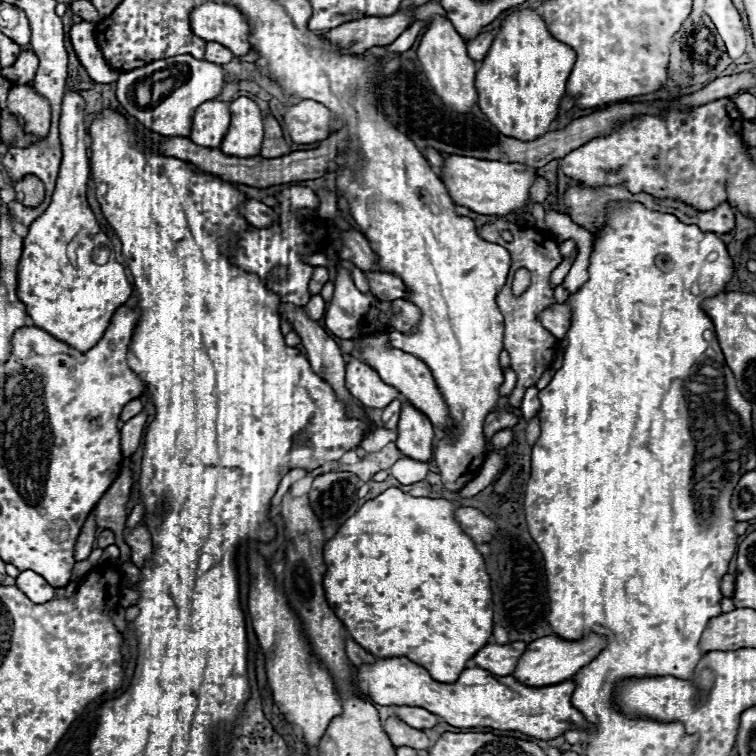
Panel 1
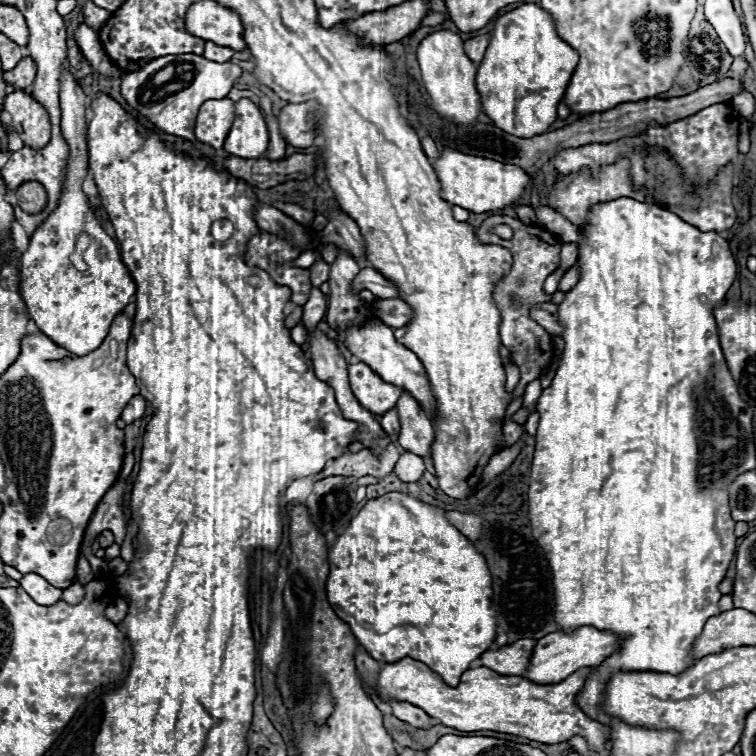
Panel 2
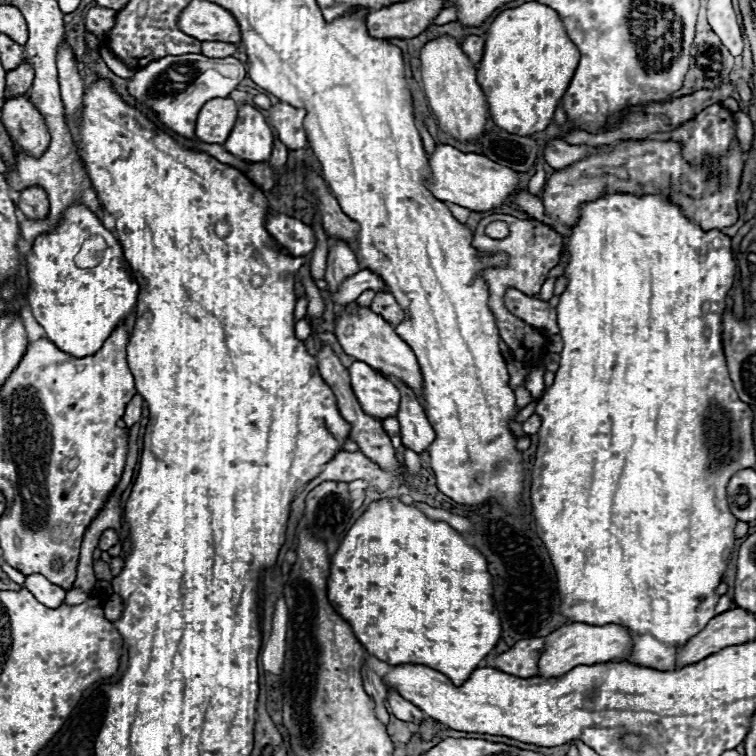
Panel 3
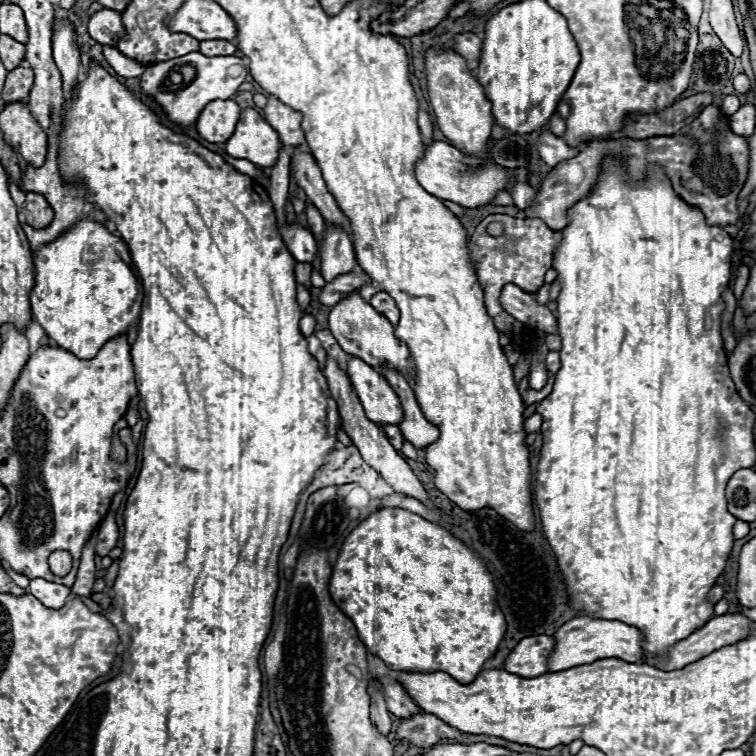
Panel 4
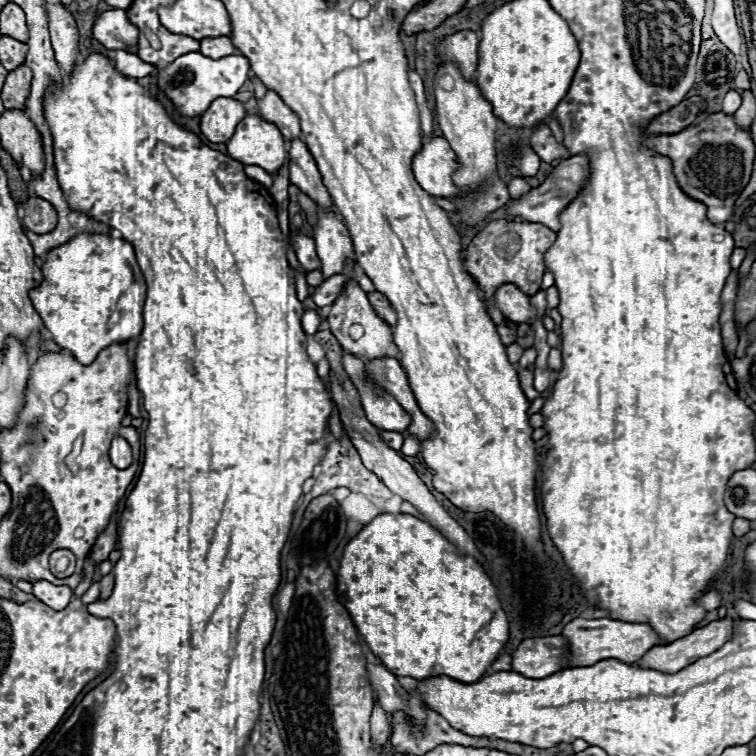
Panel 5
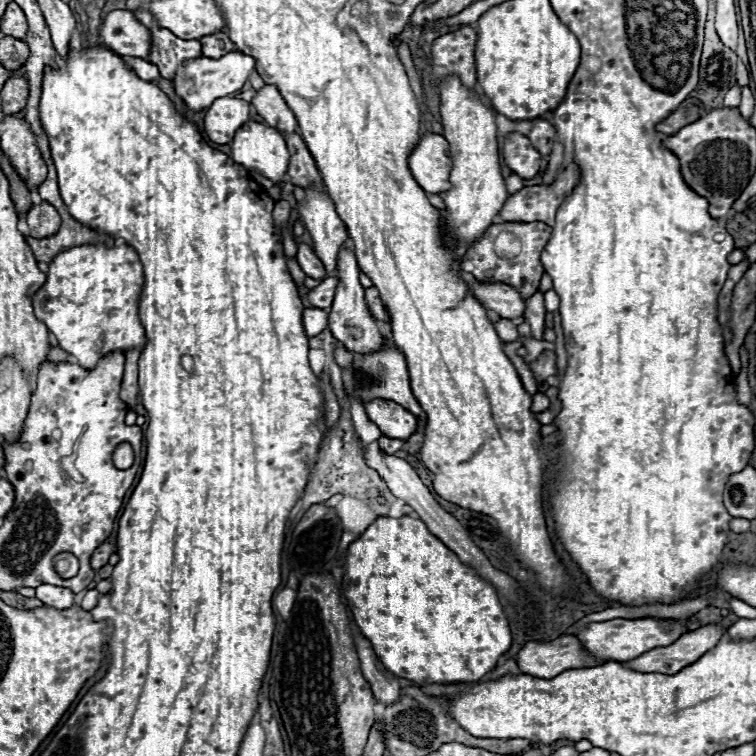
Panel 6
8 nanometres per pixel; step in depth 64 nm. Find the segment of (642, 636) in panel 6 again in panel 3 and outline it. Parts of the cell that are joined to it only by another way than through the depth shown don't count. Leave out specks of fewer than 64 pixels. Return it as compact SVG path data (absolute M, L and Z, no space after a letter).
M572 622L564 624L550 636L546 636L546 648L540 656L540 672L538 676L562 676L568 670L580 666L580 664L598 664L598 662L610 662L614 658L628 658L632 654L632 634L628 628L620 624L586 624L586 622Z

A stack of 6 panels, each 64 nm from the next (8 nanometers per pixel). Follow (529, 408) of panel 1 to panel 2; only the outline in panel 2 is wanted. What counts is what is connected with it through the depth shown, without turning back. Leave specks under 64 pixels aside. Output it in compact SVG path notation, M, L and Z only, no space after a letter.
M534 380L532 384L526 386L526 392L524 392L524 408L530 408L534 410L538 398L542 394L542 386L540 386L540 380Z

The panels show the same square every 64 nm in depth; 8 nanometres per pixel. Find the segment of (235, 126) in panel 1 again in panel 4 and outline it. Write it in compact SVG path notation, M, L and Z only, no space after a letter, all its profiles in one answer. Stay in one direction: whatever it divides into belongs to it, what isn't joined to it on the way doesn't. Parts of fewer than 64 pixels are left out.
M254 110L242 112L234 134L226 142L226 154L232 158L250 160L260 168L272 168L280 156L278 132Z

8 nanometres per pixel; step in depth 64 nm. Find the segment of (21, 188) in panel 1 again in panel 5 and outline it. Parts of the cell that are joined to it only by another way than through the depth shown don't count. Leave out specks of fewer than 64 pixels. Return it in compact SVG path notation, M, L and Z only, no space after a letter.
M28 198L26 202L26 216L24 226L34 234L48 234L56 228L58 214L54 206L42 198Z

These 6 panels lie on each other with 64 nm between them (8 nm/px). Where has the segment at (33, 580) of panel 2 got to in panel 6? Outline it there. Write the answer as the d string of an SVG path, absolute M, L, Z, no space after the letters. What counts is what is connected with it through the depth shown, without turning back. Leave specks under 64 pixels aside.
M42 584L36 588L36 598L44 602L50 608L56 610L66 610L74 604L74 592L62 586L52 586L52 584Z

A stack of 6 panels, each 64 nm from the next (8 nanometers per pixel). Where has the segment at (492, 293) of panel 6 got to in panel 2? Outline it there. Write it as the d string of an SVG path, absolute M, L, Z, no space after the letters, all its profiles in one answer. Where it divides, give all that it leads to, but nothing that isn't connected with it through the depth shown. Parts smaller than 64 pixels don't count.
M544 302L544 304L534 304L530 308L530 318L540 324L550 336L560 336L562 334L562 326L558 322L558 306Z

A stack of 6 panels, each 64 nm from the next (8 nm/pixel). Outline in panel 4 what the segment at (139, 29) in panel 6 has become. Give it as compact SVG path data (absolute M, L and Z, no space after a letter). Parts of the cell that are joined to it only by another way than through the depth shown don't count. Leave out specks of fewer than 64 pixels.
M100 10L90 16L88 22L88 32L90 36L100 42L102 46L116 46L116 40L124 36L124 24L122 24L122 12L118 10Z

